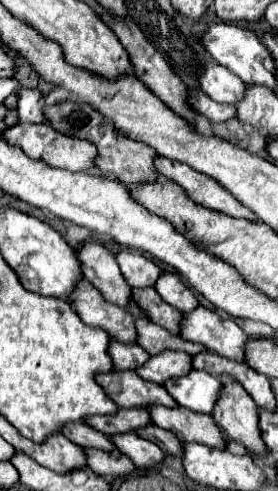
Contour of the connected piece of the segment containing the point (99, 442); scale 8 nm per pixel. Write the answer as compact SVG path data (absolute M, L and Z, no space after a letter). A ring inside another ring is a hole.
M77 421L75 425L65 425L63 435L79 447L93 447L93 449L101 449L101 451L113 451L115 449L113 443L109 443L107 435L91 429L83 421Z

